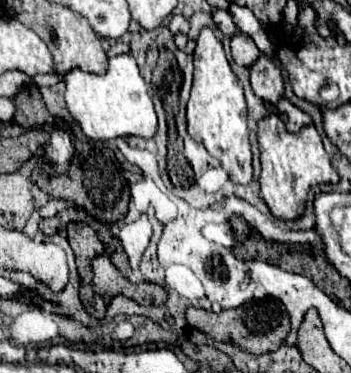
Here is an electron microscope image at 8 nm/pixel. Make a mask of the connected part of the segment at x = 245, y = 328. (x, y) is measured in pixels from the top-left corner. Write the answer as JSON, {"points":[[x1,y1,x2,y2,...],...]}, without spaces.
{"points":[[264,298,264,300,250,300,238,308,222,310,222,312,210,312,202,308,188,308,186,320,190,326,202,330,204,334,212,336,216,342,232,342,240,346,242,350,250,354,266,354,272,350,278,350,284,342,286,334,290,332,290,318,284,308,284,304,276,298]]}

